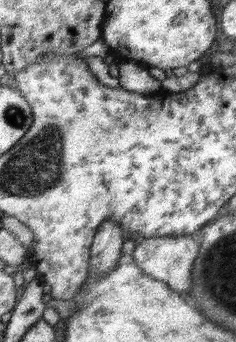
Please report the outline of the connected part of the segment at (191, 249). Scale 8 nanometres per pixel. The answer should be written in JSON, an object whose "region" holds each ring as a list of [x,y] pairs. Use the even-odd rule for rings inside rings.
{"region":[[[197,231],[195,235],[179,235],[179,236],[162,236],[145,238],[139,245],[135,247],[132,254],[135,264],[139,265],[139,268],[143,268],[143,272],[147,273],[147,276],[153,278],[153,280],[161,280],[165,284],[169,285],[175,292],[191,292],[191,280],[194,278],[194,260],[198,258],[198,252],[201,248],[201,244],[198,241],[200,239],[200,231]]]}

